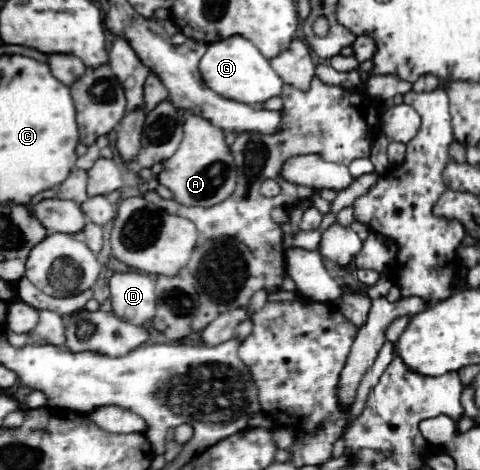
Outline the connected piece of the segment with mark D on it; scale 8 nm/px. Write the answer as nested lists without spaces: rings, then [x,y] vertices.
[[[115,272],[109,278],[115,316],[129,324],[147,324],[155,316],[155,278],[143,272]]]

